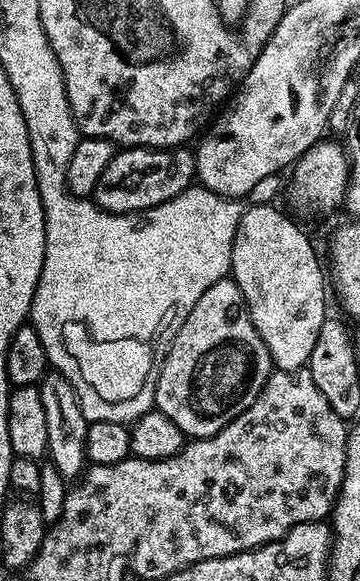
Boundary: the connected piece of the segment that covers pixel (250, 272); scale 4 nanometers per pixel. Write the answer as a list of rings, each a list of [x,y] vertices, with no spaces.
[[[274,203],[244,207],[233,238],[230,275],[245,298],[247,313],[269,350],[272,365],[280,372],[298,372],[310,361],[317,334],[321,334],[321,326],[328,319],[329,288],[325,283],[324,265],[323,268],[319,265],[319,256],[310,238],[290,220],[292,217],[286,211],[283,213],[275,207]]]

